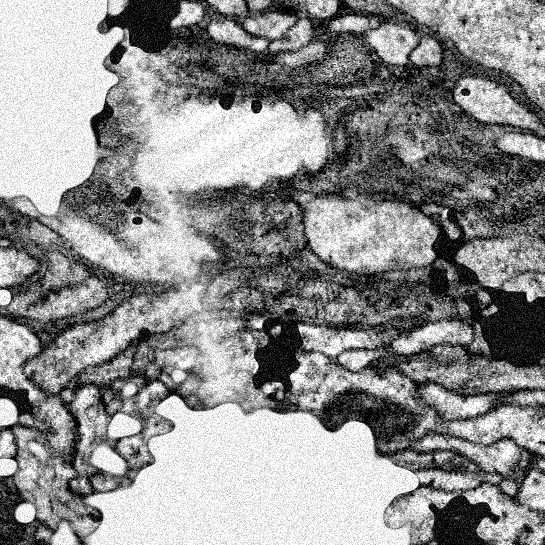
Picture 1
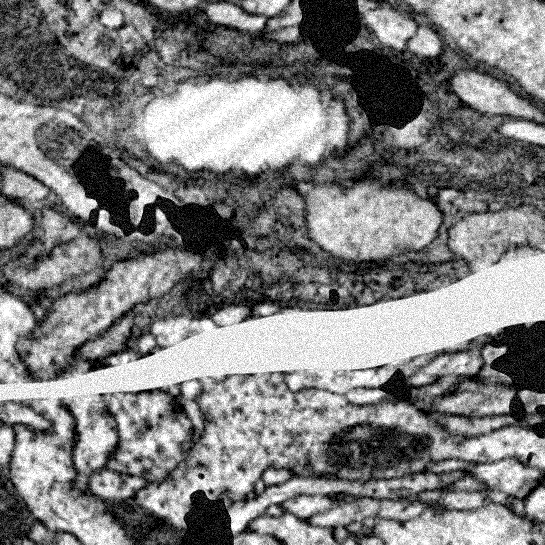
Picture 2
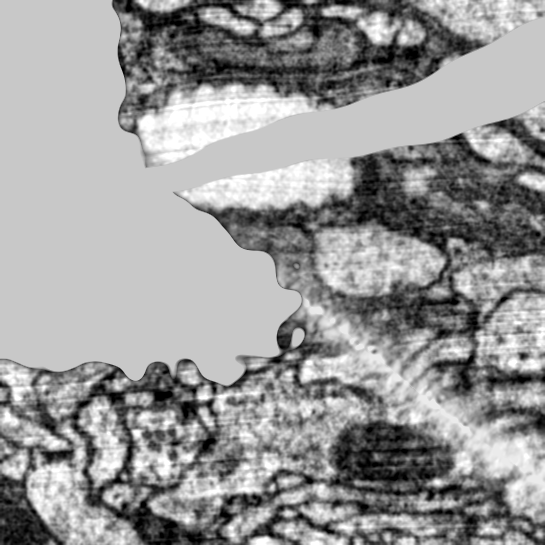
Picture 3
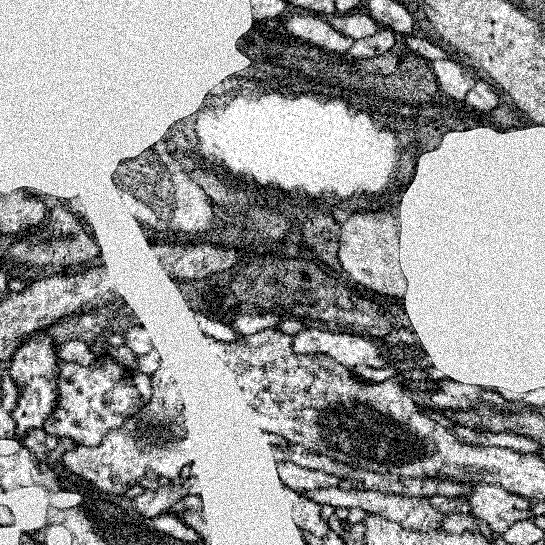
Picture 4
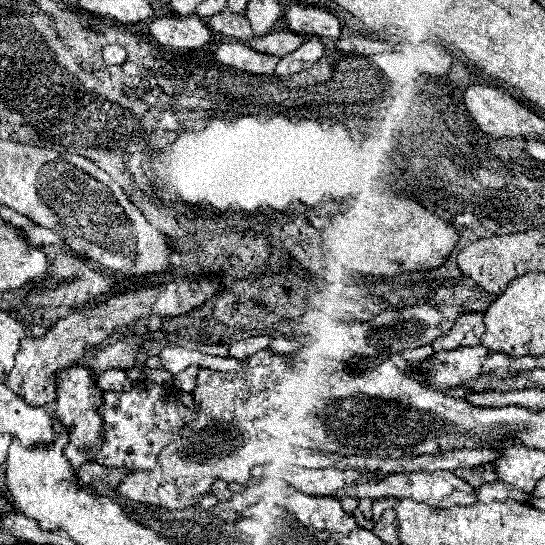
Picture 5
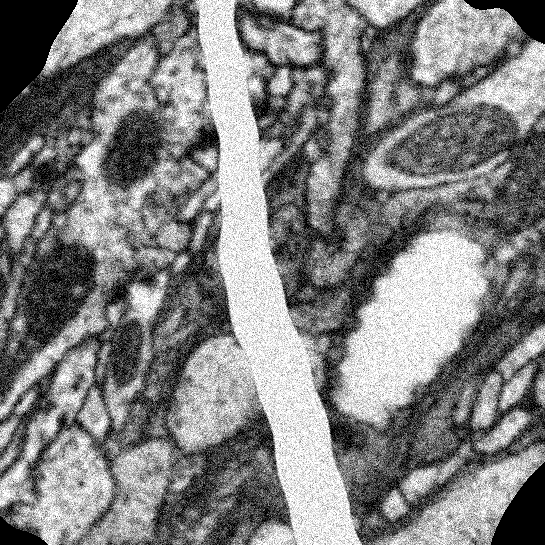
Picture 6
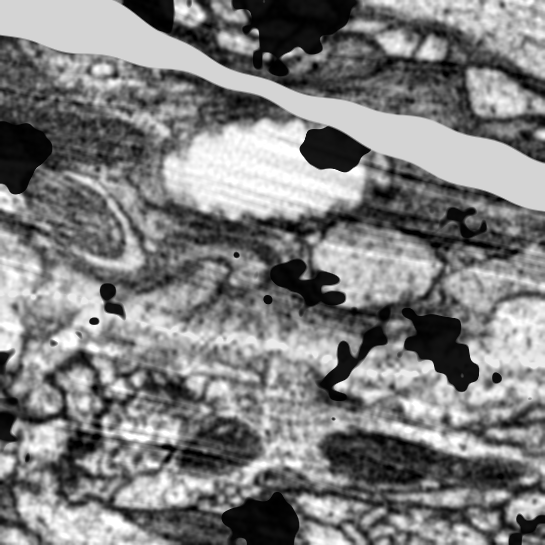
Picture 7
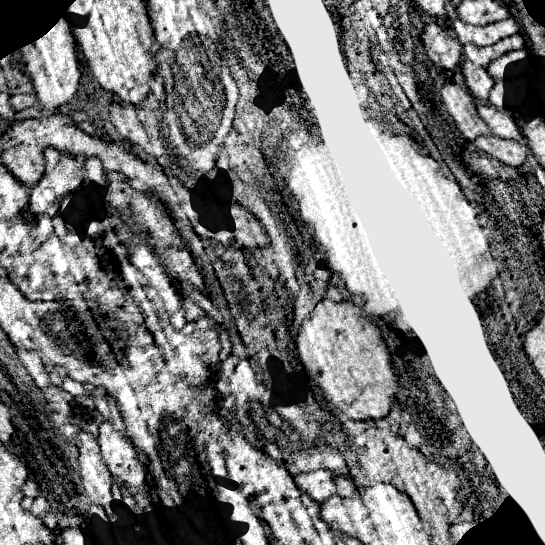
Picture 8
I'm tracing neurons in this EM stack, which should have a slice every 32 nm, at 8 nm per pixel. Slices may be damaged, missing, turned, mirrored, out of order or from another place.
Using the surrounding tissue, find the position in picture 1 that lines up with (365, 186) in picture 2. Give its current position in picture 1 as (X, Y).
(367, 197)

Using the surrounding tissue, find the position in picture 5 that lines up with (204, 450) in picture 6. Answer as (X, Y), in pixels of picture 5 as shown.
(448, 221)

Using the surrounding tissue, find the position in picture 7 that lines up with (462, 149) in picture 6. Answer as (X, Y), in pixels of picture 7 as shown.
(79, 203)

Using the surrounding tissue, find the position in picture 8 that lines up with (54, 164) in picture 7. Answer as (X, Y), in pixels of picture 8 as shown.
(224, 47)

